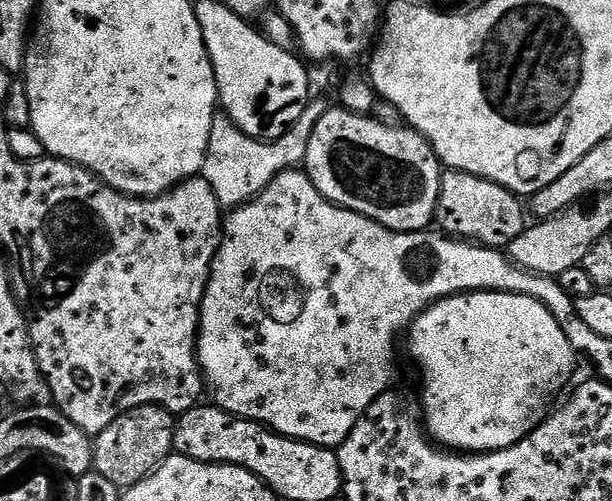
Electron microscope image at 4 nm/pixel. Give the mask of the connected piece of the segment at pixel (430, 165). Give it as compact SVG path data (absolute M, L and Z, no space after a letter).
M342 106L328 107L307 136L305 171L313 186L317 186L317 190L327 200L376 220L394 232L421 232L432 227L444 174L439 157L431 149L431 143L414 128L385 126L370 114L350 112Z

